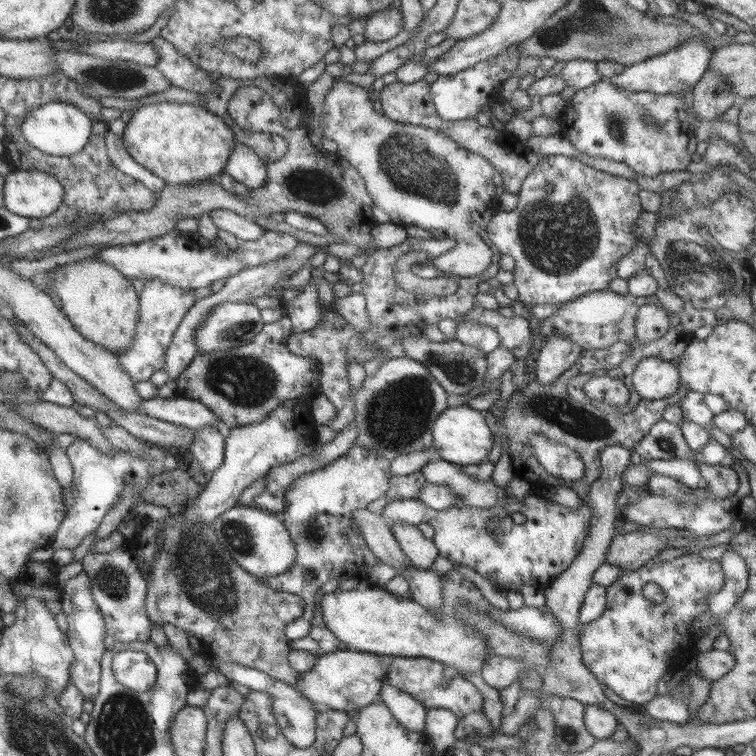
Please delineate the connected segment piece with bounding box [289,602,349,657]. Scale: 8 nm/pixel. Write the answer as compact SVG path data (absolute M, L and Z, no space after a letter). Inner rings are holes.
M316 603L314 607L313 626L310 633L305 638L289 642L291 649L304 650L314 654L316 657L323 656L335 651L349 650L324 623L322 607Z

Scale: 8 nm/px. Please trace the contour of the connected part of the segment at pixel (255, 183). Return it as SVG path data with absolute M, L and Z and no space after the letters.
M237 142L225 172L248 189L256 190L265 186L267 165L248 146Z

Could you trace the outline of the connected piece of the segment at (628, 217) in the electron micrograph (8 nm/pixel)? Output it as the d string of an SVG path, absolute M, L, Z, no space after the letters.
M563 155L546 156L536 158L535 163L536 168L534 172L528 174L528 177L523 181L522 189L518 192L518 205L516 209L511 212L500 210L486 228L492 247L497 248L502 255L511 256L515 260L515 268L512 271L514 274L513 284L518 290L519 300L524 302L529 308L535 304L564 304L572 302L580 296L609 289L609 283L614 278L617 278L619 260L637 245L634 230L636 230L638 218L643 212L639 196L641 188L636 181L626 180L626 178L620 178L620 176L613 176L596 170L592 166L582 164L576 157Z

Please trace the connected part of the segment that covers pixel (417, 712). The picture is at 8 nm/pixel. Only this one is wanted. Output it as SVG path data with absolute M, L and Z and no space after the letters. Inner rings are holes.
M387 677L383 678L380 699L386 707L390 708L394 718L404 728L417 733L425 732L426 706L415 700L410 694L404 693L404 690L391 686L387 681Z

